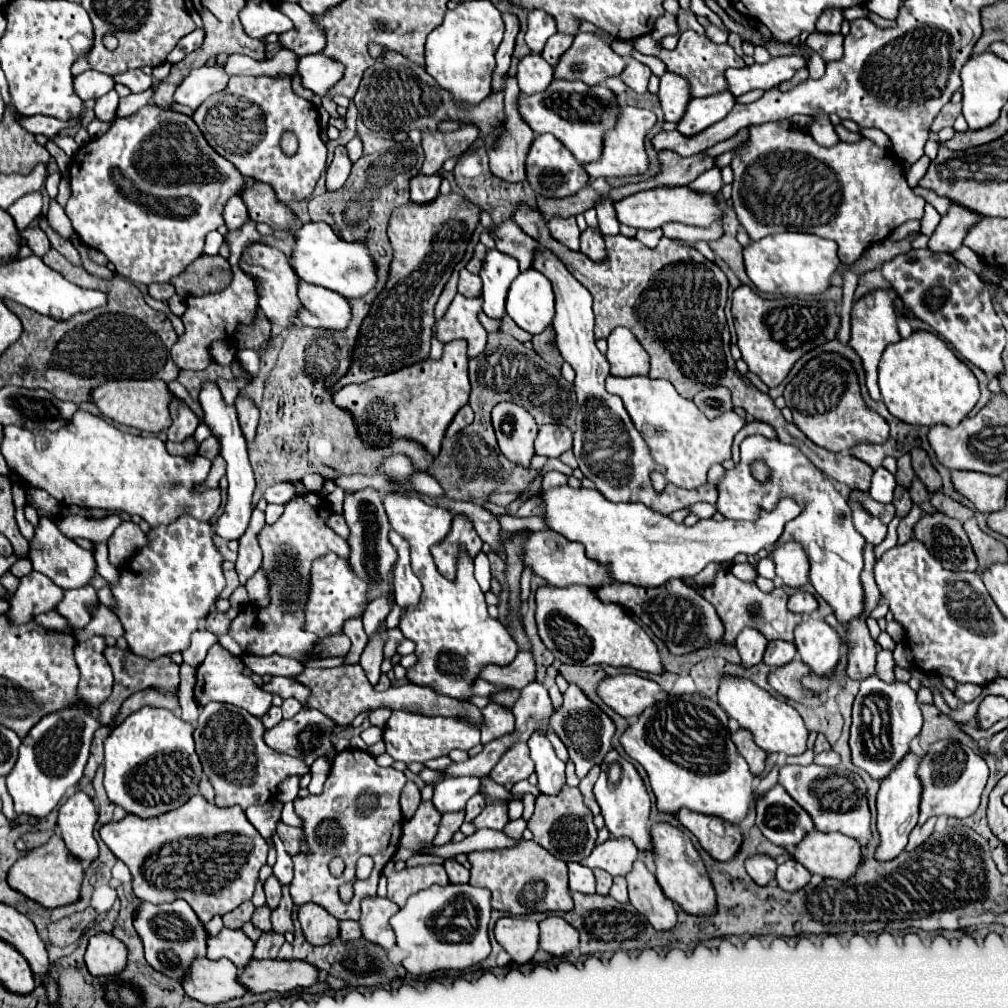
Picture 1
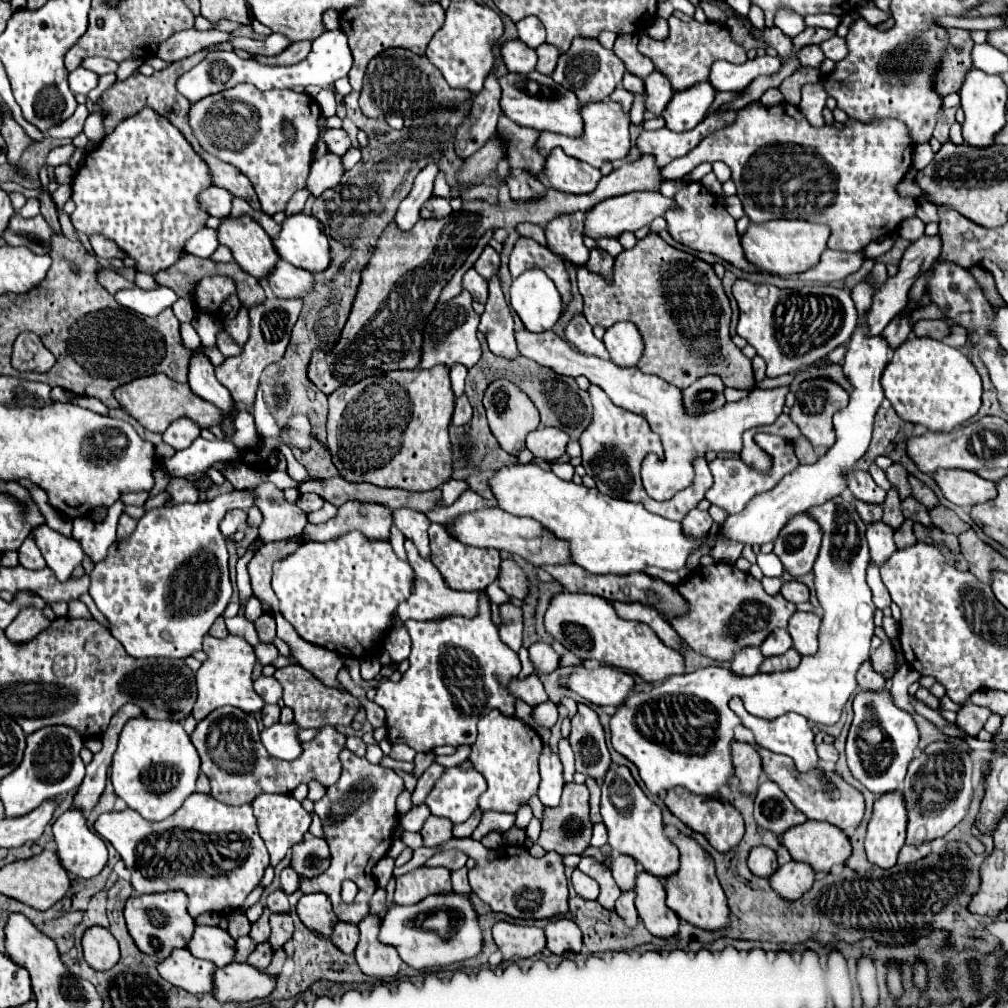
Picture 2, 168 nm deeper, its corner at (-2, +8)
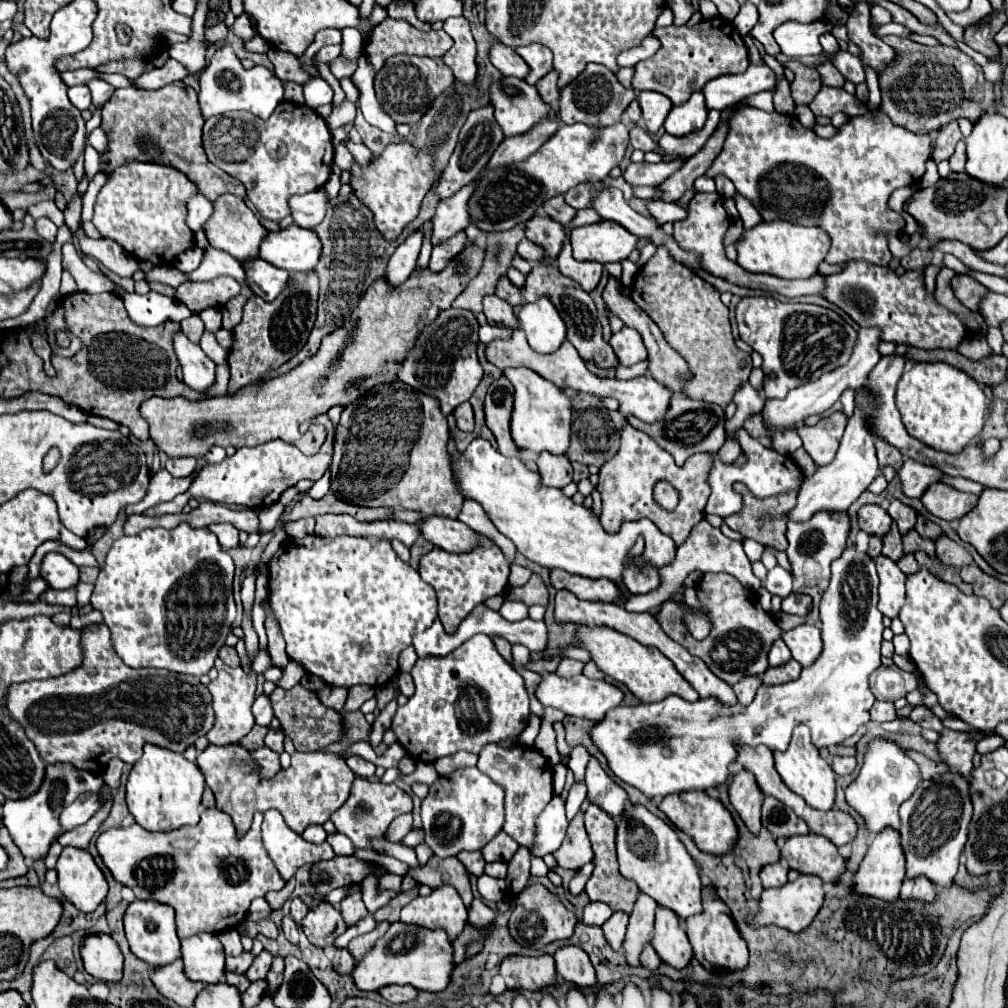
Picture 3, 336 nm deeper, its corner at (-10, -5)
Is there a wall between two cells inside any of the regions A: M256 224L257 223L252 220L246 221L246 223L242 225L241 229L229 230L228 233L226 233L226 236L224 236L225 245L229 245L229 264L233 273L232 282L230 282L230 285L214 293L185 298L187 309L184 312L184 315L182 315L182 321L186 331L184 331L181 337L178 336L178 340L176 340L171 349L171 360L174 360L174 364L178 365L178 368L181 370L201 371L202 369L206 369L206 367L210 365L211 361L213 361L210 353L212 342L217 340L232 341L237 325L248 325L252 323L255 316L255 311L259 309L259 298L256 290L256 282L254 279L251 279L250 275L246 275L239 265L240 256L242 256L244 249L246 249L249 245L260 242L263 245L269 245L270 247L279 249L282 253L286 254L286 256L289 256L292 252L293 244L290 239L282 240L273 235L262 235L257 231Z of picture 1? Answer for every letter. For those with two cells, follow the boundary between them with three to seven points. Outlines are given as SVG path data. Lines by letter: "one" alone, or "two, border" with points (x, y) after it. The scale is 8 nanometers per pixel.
A: one

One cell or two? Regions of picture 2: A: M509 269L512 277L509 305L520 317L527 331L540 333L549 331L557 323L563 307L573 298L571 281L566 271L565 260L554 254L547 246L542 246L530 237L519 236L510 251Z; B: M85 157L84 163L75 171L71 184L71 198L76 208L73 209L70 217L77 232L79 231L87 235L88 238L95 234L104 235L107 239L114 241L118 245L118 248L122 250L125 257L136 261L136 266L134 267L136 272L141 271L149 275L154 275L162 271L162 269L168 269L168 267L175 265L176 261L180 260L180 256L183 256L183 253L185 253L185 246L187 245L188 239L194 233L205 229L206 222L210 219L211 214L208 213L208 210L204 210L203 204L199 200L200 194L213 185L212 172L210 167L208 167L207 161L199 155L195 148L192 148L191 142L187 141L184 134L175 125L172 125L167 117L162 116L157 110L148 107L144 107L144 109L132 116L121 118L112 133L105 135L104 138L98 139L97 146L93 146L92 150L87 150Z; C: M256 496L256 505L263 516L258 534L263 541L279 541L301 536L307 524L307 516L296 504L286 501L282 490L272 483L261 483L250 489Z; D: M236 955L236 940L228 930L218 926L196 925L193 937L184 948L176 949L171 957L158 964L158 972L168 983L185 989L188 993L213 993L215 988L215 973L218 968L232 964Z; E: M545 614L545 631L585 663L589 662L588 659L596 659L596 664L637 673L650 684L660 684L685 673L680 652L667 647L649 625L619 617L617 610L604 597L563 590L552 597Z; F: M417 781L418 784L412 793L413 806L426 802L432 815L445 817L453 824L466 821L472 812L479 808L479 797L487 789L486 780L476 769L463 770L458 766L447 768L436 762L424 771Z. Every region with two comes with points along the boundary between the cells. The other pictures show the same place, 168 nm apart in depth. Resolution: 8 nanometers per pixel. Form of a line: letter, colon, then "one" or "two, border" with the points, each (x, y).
A: two, border (514, 278), (527, 268), (538, 267), (555, 285), (563, 306)
B: one
C: one
D: two, border (185, 948), (194, 956), (210, 960), (218, 967)
E: one
F: two, border (447, 768), (435, 781), (425, 797), (425, 801)

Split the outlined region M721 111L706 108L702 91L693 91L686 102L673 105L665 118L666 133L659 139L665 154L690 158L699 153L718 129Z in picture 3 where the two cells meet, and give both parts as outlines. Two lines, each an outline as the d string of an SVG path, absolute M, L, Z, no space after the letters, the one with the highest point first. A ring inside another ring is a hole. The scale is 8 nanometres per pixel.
M693 91L688 101L672 106L663 127L667 134L685 136L704 126L708 112L702 91Z
M709 110L704 126L685 134L685 136L672 136L665 133L659 139L659 144L664 148L665 154L679 154L690 158L699 153L700 149L707 143L714 131L718 129L721 111Z

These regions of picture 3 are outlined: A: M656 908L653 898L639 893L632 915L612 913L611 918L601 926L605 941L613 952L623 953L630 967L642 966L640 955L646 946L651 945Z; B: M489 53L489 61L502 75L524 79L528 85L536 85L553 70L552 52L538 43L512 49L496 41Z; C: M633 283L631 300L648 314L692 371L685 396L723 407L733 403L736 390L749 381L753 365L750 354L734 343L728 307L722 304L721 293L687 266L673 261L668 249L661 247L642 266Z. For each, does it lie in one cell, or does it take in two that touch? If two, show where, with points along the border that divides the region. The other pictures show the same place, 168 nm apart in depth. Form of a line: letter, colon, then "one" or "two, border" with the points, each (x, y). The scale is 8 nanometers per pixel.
A: two, border (629, 916), (621, 943), (623, 952)
B: two, border (515, 49), (527, 65), (528, 70), (523, 78)
C: one

